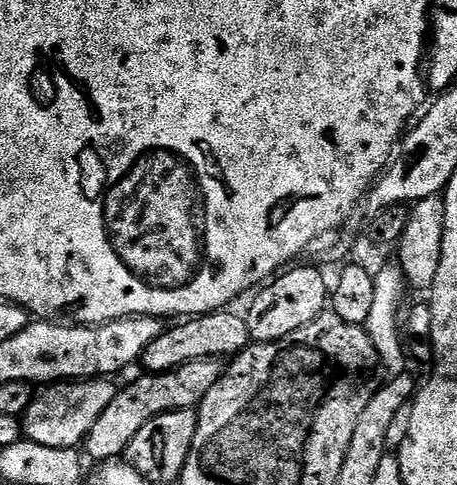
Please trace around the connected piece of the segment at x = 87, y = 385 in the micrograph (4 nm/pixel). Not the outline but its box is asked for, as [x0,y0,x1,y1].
[25,378,117,449]

